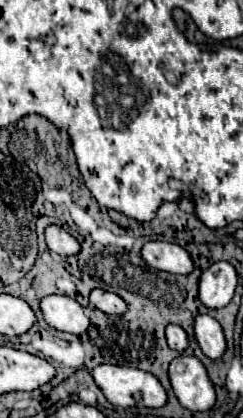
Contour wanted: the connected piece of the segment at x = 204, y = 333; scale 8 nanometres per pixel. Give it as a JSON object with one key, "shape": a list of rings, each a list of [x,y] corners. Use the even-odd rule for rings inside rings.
{"shape":[[[199,315],[195,319],[195,337],[197,337],[199,347],[209,359],[223,357],[227,349],[227,341],[223,335],[223,327],[219,325],[217,319],[213,319],[211,315]]]}

